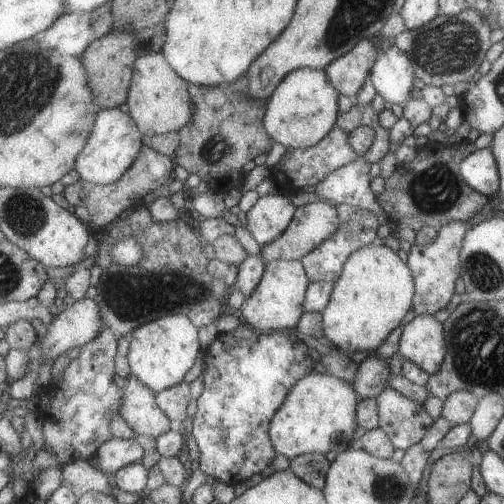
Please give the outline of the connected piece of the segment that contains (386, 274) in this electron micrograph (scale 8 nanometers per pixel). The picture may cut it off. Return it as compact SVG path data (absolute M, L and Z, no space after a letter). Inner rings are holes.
M377 243L350 254L323 310L324 336L349 357L375 351L413 308L416 286L410 267L390 247Z

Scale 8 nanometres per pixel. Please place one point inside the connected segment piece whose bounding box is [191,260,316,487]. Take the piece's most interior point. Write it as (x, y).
(248, 373)

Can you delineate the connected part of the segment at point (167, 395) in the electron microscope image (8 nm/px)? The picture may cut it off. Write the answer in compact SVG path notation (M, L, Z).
M186 381L156 393L156 402L160 410L170 418L174 427L181 426L181 421L188 416L186 408L191 398L190 384Z

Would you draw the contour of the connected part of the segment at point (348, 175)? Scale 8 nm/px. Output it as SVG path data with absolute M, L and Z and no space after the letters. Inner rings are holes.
M363 153L354 162L325 176L324 180L316 185L315 193L320 201L328 204L346 203L374 212L380 222L383 222L387 216L370 187L372 178L369 175L369 163Z

